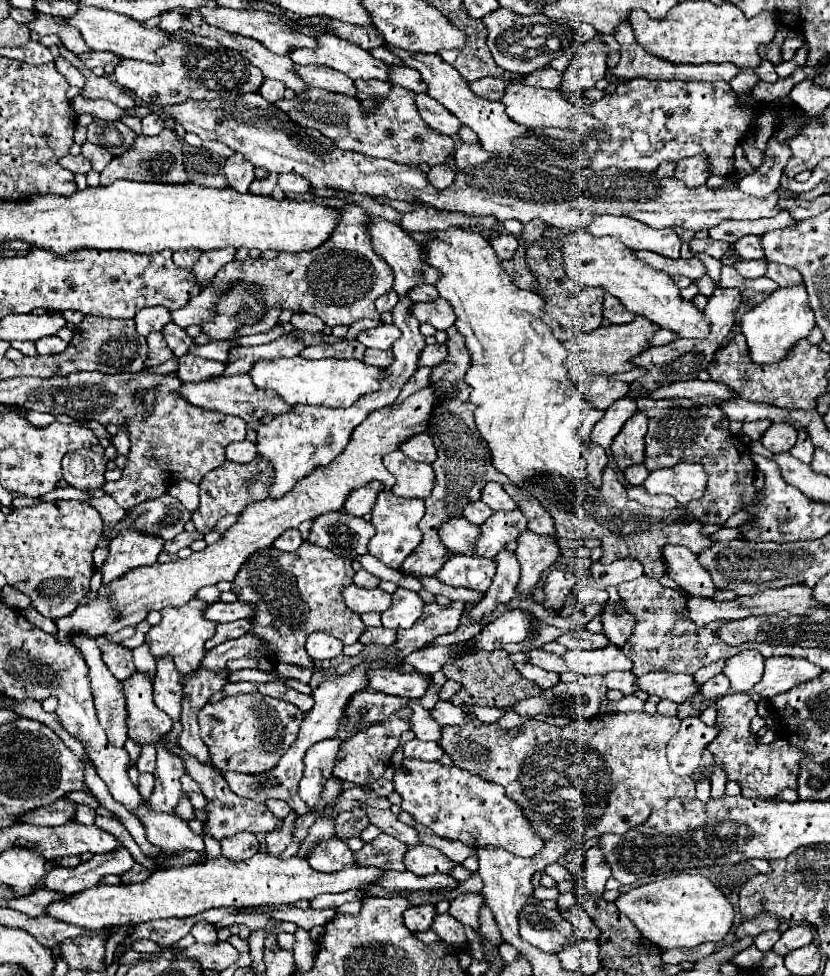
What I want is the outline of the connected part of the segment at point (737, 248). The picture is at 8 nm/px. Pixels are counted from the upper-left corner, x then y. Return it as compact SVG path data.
M744 236L732 248L736 252L736 260L758 260L758 258L764 258L764 252L762 252L758 236Z

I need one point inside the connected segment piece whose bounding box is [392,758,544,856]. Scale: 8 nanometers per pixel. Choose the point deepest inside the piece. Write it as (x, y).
(453, 803)

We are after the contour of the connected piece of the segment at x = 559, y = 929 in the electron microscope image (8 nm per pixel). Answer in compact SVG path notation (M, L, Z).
M528 906L520 914L520 936L542 952L558 954L572 946L570 936L578 936L558 910Z

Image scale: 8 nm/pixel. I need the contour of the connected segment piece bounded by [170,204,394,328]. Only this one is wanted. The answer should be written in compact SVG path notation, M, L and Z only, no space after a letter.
M356 204L346 206L340 212L340 224L332 232L330 240L320 248L300 254L280 252L274 260L264 258L246 258L244 262L232 260L218 270L212 284L202 292L202 296L192 298L184 308L172 310L172 322L180 328L188 328L192 324L202 324L208 316L214 314L214 304L218 300L218 292L230 288L236 280L256 282L262 286L262 296L266 300L266 310L274 304L282 304L282 308L290 308L292 312L308 312L324 320L326 326L334 328L338 324L350 326L356 320L372 318L380 320L376 312L376 298L392 290L394 272L392 268L374 252L370 246L368 232L370 216Z

